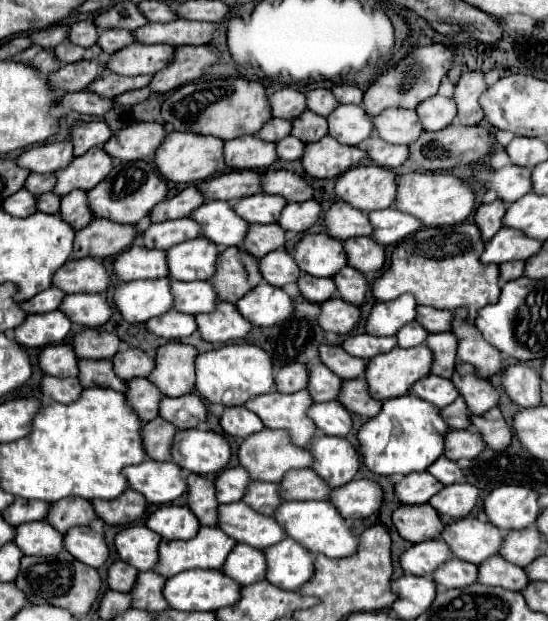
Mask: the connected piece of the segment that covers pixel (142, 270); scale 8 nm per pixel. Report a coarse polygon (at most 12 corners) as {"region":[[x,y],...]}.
{"region":[[131,245],[115,257],[119,281],[167,277],[165,251]]}

